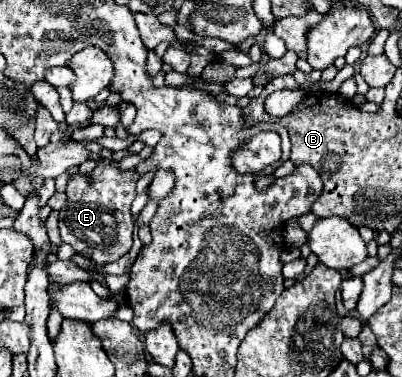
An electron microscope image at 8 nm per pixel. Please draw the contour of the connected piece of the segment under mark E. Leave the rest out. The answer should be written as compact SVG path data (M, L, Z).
M111 151L101 153L103 161L97 163L89 175L75 175L67 185L67 203L59 211L59 233L79 255L93 259L95 263L117 261L131 249L131 203L135 199L135 183L139 175L131 171L119 171L119 163L111 161Z

